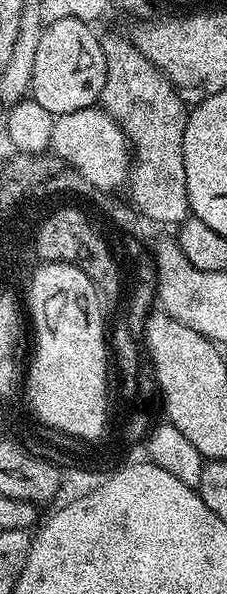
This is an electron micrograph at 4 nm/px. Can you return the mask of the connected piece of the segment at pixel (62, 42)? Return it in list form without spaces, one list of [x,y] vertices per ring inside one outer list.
[[[69,16],[58,18],[47,25],[40,36],[40,48],[36,48],[36,64],[32,64],[32,80],[30,94],[36,104],[48,108],[48,112],[55,116],[64,113],[78,112],[81,109],[93,107],[102,97],[104,80],[106,79],[106,61],[99,35],[93,34],[87,23]]]

